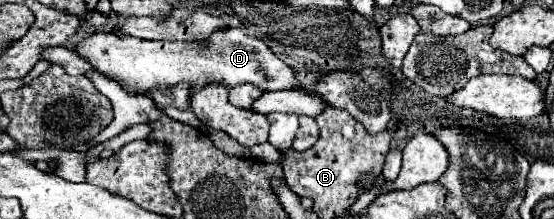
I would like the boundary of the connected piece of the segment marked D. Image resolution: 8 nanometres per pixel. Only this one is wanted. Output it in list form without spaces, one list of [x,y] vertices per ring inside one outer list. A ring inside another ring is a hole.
[[[226,29],[226,35],[214,35],[210,43],[170,43],[170,41],[144,41],[138,37],[118,37],[114,33],[96,33],[86,37],[76,51],[86,55],[90,63],[110,79],[118,81],[130,93],[152,93],[154,87],[168,89],[180,81],[188,81],[192,89],[202,89],[206,83],[222,81],[228,87],[254,83],[264,91],[280,91],[298,87],[300,81],[292,69],[286,67],[264,41],[248,37],[242,29]]]

